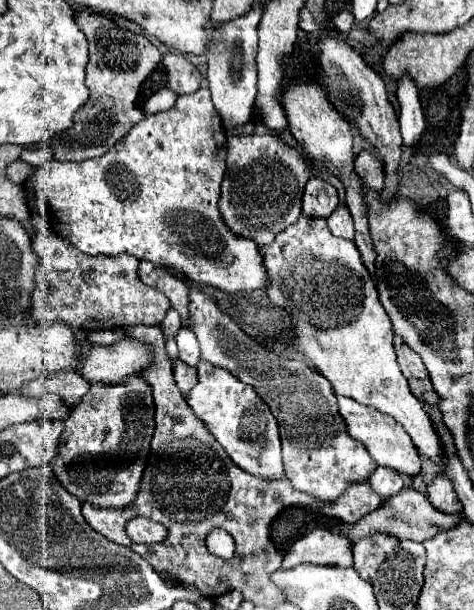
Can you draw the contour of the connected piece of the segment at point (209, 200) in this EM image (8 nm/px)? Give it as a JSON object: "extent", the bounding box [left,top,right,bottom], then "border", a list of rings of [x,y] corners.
{"extent":[22,86,267,292],"border":[[[203,86],[193,94],[179,96],[171,110],[147,114],[107,154],[83,162],[47,162],[37,176],[29,174],[22,186],[30,212],[55,216],[57,234],[87,254],[115,256],[125,252],[137,260],[149,260],[157,266],[167,266],[171,272],[181,272],[191,282],[209,284],[223,292],[253,292],[267,288],[267,268],[259,246],[231,234],[217,210],[225,152],[227,136],[211,104],[211,92]]]}

